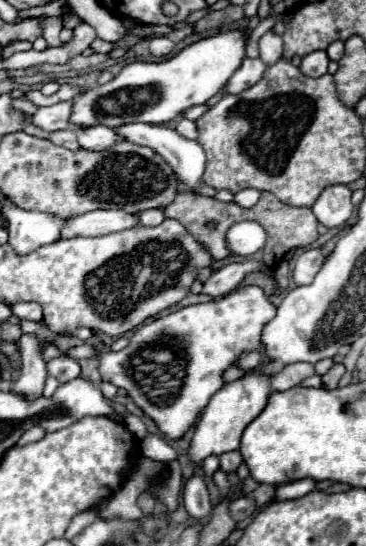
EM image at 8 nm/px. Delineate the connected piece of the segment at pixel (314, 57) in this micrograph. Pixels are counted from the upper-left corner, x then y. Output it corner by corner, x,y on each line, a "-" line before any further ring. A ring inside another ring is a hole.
312,51
302,59
300,71
308,77
322,77
328,71
328,63
330,63
330,59
328,59
326,51

